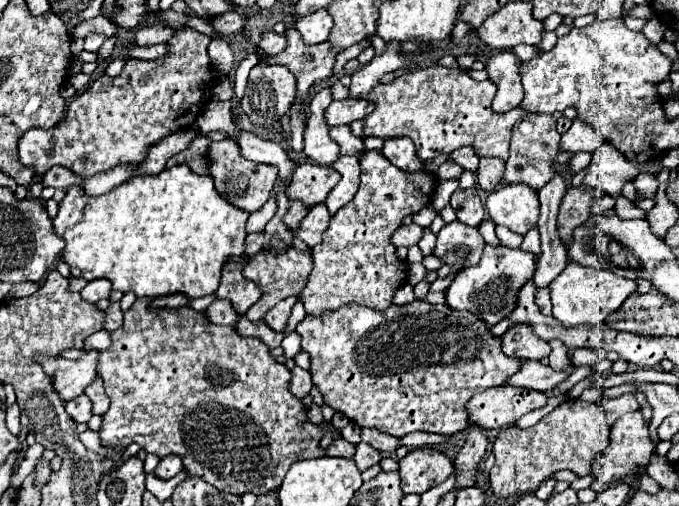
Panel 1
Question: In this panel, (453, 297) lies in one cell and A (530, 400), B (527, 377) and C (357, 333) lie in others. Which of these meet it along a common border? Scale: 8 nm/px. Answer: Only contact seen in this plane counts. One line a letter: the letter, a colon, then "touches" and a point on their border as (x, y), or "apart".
A: apart
B: apart
C: touches (468, 311)

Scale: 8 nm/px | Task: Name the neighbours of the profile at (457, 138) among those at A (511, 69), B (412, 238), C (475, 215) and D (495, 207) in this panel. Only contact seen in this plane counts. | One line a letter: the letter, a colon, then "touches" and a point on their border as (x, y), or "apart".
A: touches (493, 100)
B: apart
C: apart
D: apart

